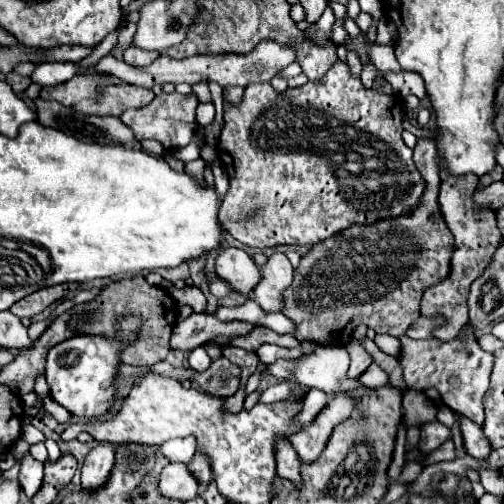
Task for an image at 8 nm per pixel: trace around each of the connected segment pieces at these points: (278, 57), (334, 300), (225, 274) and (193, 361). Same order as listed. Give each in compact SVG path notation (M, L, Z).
M263 41L255 47L255 51L251 51L249 55L233 55L233 53L227 53L227 55L197 55L197 57L187 57L187 59L169 59L167 55L161 55L155 63L151 63L149 67L133 67L133 65L127 65L123 61L117 61L113 59L111 55L105 55L97 65L89 67L85 73L91 73L91 71L103 71L103 73L109 73L109 75L115 75L127 83L133 83L133 85L139 85L139 87L147 87L147 89L153 89L155 85L165 85L165 83L197 83L197 81L203 81L203 79L209 79L209 81L215 81L219 83L221 87L229 87L229 85L241 85L241 87L247 87L251 83L261 83L261 81L271 81L273 75L281 69L281 67L287 67L289 63L295 61L295 51L289 49L289 47L283 47L275 41Z
M435 137L419 139L413 149L413 159L421 171L427 191L423 203L411 213L395 217L391 223L377 221L371 225L353 225L331 239L311 247L311 251L301 259L299 269L291 287L285 291L285 315L297 323L297 339L309 339L319 345L347 345L351 333L359 323L367 323L377 333L387 333L393 337L403 337L409 325L421 315L421 297L429 285L439 283L449 273L449 259L453 253L453 233L449 231L443 215L439 211L439 169L441 153Z
M223 247L219 249L215 261L215 273L231 283L235 291L251 293L253 287L259 283L259 269L253 259L237 249L237 247Z
M197 347L189 353L189 367L195 371L205 371L211 365L211 359L203 347Z

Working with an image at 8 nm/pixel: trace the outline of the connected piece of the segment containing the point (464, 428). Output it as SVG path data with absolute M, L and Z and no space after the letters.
M461 419L461 433L463 433L465 449L471 457L475 457L475 459L487 459L489 457L489 453L493 449L491 449L489 439L483 435L481 427L477 427L469 419Z

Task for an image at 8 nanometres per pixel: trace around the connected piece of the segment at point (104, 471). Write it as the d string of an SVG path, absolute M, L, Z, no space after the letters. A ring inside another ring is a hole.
M101 441L97 447L93 447L87 453L85 463L81 467L83 489L99 489L107 481L107 475L111 473L111 467L113 467L113 461L115 461L113 443Z

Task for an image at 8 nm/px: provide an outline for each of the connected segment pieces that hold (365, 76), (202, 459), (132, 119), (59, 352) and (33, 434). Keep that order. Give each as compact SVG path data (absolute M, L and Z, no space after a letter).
M372 63L363 65L360 77L364 87L367 87L367 89L373 88L374 86L373 80L377 75L378 70Z
M199 451L195 453L195 457L193 457L191 463L189 463L189 471L199 479L201 487L205 487L205 485L211 481L211 477L213 477L209 459L205 457L205 453L199 453Z
M177 91L161 93L147 107L127 109L121 115L121 121L127 123L135 131L137 141L155 139L155 141L163 143L165 149L179 149L179 147L189 145L193 141L193 137L199 133L199 123L195 119L197 105L199 105L199 101L197 101L197 97L193 93L189 93L189 95L181 95Z
M125 317L121 319L121 331L117 333L117 339L121 341L95 335L79 335L51 347L45 365L45 377L51 397L73 415L79 417L103 415L113 405L113 391L115 391L113 377L117 373L117 367L121 365L119 351L137 333L139 333L139 319Z
M23 425L21 439L25 439L29 445L35 445L35 443L39 443L39 441L45 441L45 435L43 435L39 429L35 429L33 425Z

